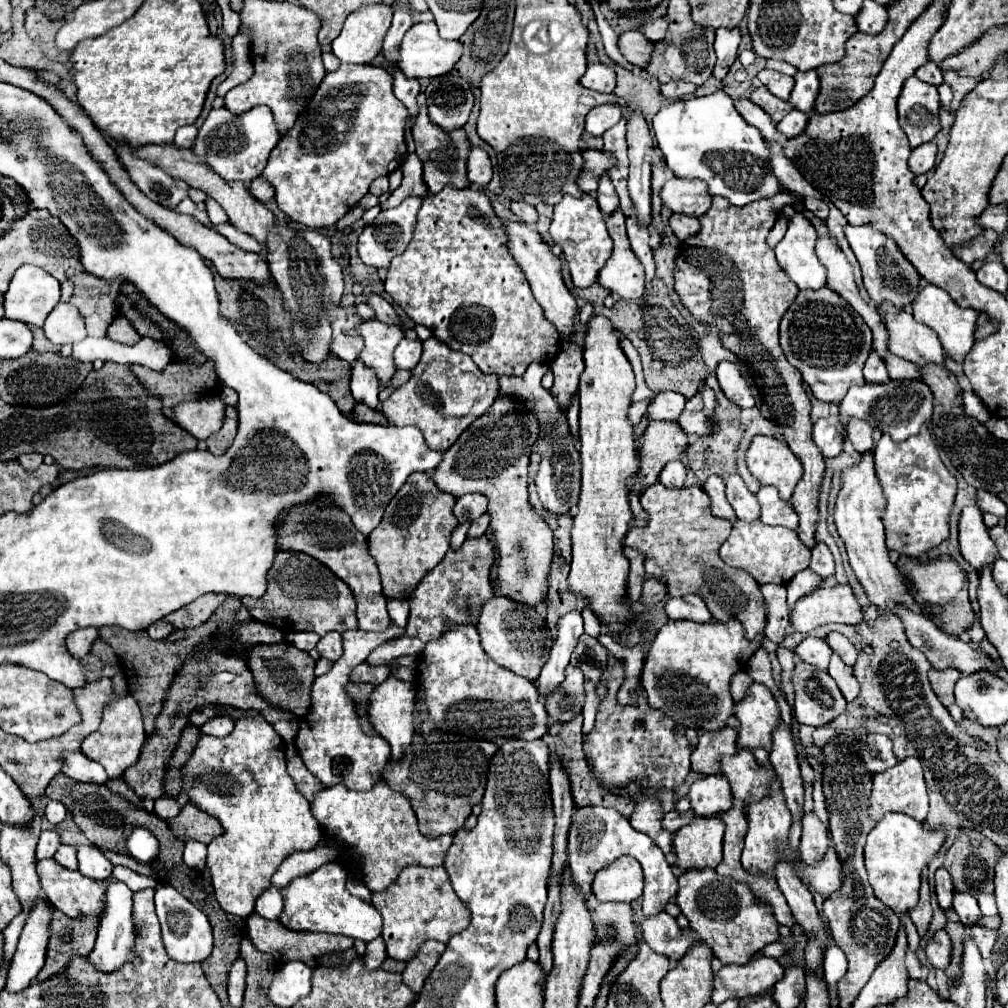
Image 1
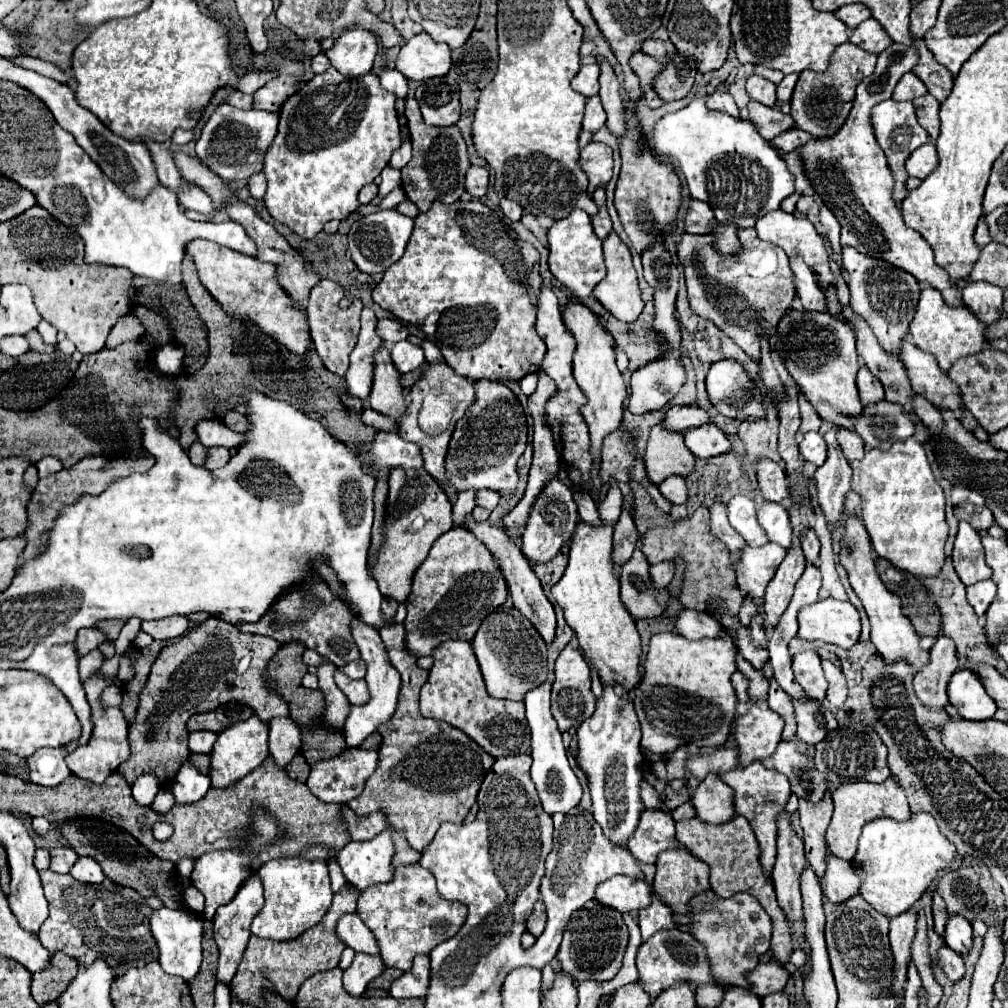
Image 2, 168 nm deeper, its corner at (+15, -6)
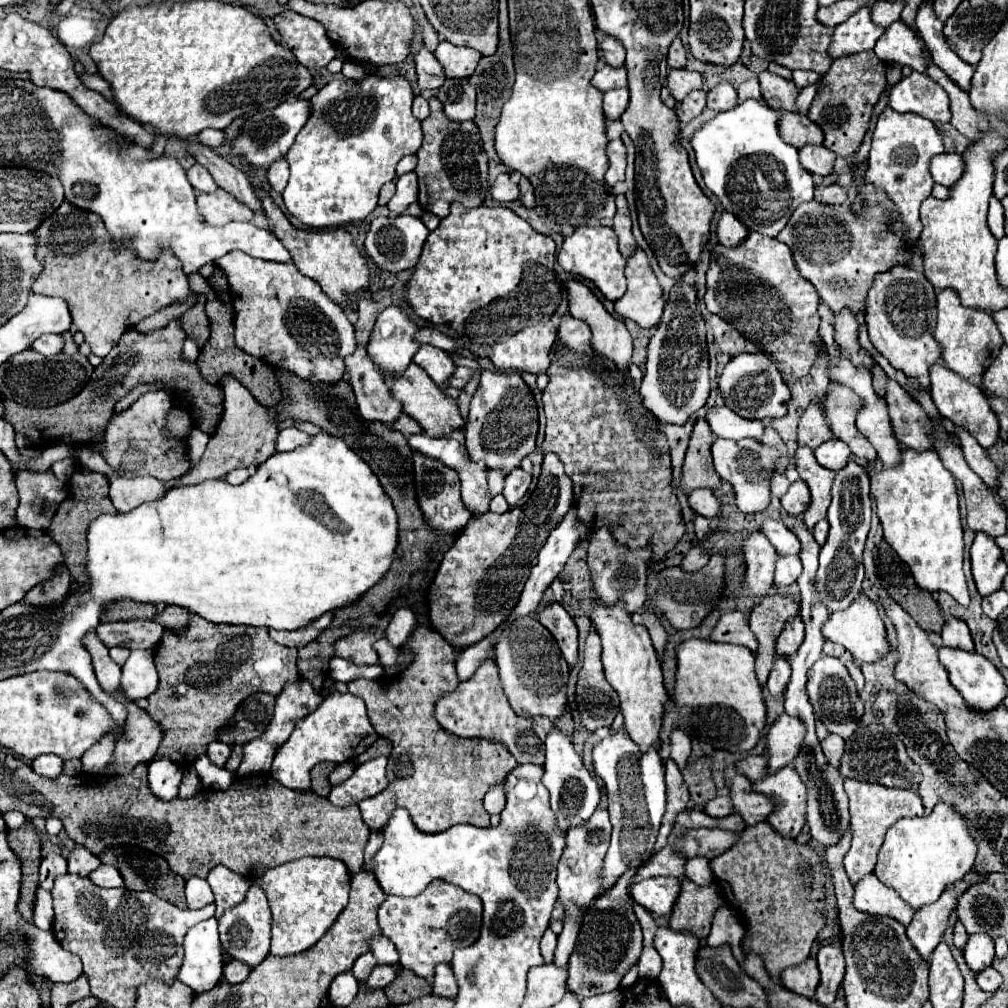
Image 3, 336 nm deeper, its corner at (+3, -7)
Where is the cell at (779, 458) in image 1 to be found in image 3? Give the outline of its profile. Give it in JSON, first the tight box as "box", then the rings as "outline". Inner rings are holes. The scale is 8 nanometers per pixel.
{"box":[780,481,810,515],"outline":[[[796,481],[780,501],[788,515],[802,515],[810,507],[810,489],[804,481]]]}

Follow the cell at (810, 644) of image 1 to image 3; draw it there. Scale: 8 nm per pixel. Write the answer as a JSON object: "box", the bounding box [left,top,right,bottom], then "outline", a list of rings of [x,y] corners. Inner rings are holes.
{"box":[808,657,864,739],"outline":[[[820,657],[820,661],[816,661],[812,665],[812,669],[808,669],[808,697],[810,703],[814,707],[814,715],[816,719],[820,719],[826,729],[834,735],[840,735],[842,739],[848,739],[860,725],[860,719],[864,715],[864,703],[860,701],[860,695],[856,691],[856,685],[848,673],[848,669],[844,667],[844,663],[836,657]]]}

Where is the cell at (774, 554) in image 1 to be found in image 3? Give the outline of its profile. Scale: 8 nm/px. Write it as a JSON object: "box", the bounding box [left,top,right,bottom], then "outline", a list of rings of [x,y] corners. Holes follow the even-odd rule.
{"box":[774,557,802,587],"outline":[[[778,557],[774,585],[776,587],[788,587],[788,585],[796,583],[800,573],[802,573],[800,557]]]}

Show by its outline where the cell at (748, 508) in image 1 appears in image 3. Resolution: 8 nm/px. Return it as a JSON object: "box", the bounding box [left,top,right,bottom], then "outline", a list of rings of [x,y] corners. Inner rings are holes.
{"box":[762,519,802,555],"outline":[[[764,519],[762,533],[768,537],[768,541],[776,547],[780,555],[798,555],[802,549],[802,543],[798,541],[798,537],[790,529],[786,529],[782,521]]]}

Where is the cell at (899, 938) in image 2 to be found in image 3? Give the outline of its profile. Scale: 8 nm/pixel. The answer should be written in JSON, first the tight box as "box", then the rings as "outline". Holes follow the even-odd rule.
{"box":[906,871,986,961],"outline":[[[970,871],[962,881],[948,887],[940,895],[938,901],[930,903],[930,905],[924,905],[922,909],[916,911],[912,923],[906,927],[906,933],[908,933],[908,939],[912,941],[912,945],[918,949],[918,953],[926,961],[930,959],[936,945],[942,941],[942,935],[948,929],[950,913],[956,909],[956,903],[960,899],[960,895],[968,887],[972,887],[972,885],[976,885],[980,881],[986,881],[986,875]]]}

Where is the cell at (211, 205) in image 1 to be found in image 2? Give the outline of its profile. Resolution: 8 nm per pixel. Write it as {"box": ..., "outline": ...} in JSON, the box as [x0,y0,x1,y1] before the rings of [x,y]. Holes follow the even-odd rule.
{"box":[178,182,214,214],"outline":[[[182,182],[180,192],[178,192],[178,202],[186,210],[196,210],[200,214],[212,214],[214,212],[208,196],[204,196],[204,192],[200,192],[200,188],[188,188],[188,184],[184,184],[184,182]]]}

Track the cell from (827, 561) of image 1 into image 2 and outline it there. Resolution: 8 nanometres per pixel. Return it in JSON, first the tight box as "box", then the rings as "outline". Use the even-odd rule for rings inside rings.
{"box":[802,528,820,564],"outline":[[[812,528],[802,536],[802,550],[804,550],[806,562],[810,562],[810,564],[816,564],[816,562],[818,562],[820,542],[818,542],[818,536],[814,534],[814,530],[812,530]]]}

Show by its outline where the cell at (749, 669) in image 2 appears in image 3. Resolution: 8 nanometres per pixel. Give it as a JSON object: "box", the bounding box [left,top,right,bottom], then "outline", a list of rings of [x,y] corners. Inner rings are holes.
{"box":[744,533,778,597],"outline":[[[750,533],[744,541],[744,557],[746,557],[746,583],[750,587],[752,597],[762,597],[768,593],[774,581],[774,563],[778,559],[776,549],[762,533]]]}

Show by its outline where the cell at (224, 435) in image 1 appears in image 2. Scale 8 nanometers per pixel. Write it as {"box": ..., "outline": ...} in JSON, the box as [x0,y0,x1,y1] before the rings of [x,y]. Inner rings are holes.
{"box":[204,446,230,470],"outline":[[[224,446],[206,448],[206,462],[204,462],[204,466],[206,466],[208,470],[220,468],[220,466],[224,466],[228,460],[230,460],[230,450],[228,450],[228,448],[224,448]]]}

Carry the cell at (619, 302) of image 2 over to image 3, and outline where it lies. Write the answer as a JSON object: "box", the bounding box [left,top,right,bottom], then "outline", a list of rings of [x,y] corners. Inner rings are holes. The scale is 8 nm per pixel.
{"box":[614,249,666,329],"outline":[[[638,249],[628,259],[626,279],[628,279],[628,291],[620,301],[614,303],[616,313],[620,317],[636,321],[642,329],[656,327],[666,307],[666,299],[642,249]]]}

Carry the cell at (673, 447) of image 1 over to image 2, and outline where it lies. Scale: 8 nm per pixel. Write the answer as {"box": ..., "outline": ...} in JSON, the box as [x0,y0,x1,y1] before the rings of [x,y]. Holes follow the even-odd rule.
{"box":[644,424,696,484],"outline":[[[656,424],[648,436],[644,460],[648,480],[660,484],[670,474],[688,476],[696,458],[684,446],[684,436],[680,432],[668,432],[664,426]]]}

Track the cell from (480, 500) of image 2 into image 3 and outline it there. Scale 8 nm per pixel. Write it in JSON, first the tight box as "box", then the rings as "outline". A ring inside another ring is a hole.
{"box":[502,469,532,507],"outline":[[[514,469],[514,471],[506,477],[506,485],[504,485],[502,495],[506,497],[506,501],[508,501],[510,507],[518,505],[518,501],[526,495],[528,485],[530,485],[530,479],[532,479],[530,473],[526,473],[526,471],[522,471],[522,469]]]}

